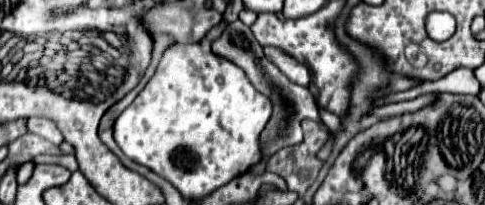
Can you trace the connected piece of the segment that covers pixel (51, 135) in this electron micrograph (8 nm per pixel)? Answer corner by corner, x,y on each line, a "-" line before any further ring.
29,118
27,120
27,132
33,132
33,134
39,134
43,136
45,140
53,142
55,146
59,146
63,142
63,136
61,132
57,130
55,122
47,120
47,118

